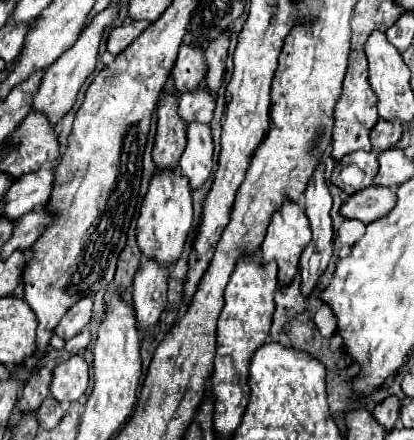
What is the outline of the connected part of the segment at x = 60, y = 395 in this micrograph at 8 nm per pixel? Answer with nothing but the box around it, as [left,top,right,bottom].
[49,355,89,403]

